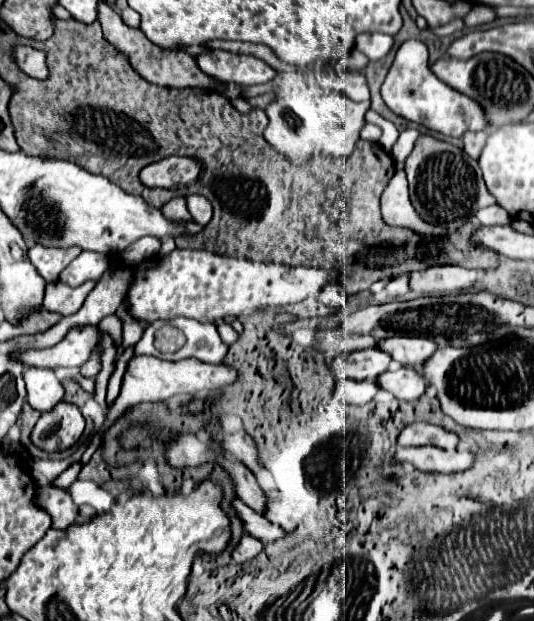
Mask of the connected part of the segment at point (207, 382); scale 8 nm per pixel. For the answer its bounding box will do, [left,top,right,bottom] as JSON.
[104,356,232,428]

